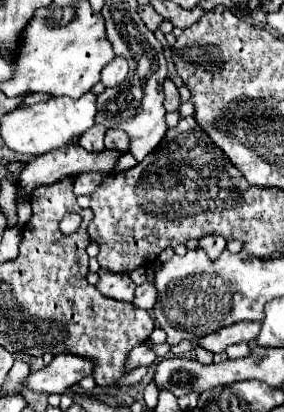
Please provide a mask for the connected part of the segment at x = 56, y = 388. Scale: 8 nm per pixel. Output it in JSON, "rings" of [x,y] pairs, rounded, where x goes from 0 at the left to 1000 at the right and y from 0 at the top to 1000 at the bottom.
{"rings":[[[250,857],[194,862],[194,871],[137,900],[102,905],[81,920],[81,944],[109,944],[123,954],[222,954],[236,939],[271,934],[299,910],[320,910],[327,881],[264,867]]]}

